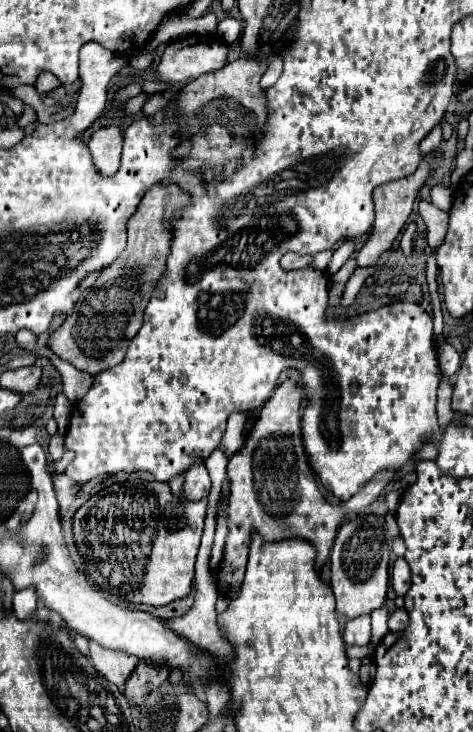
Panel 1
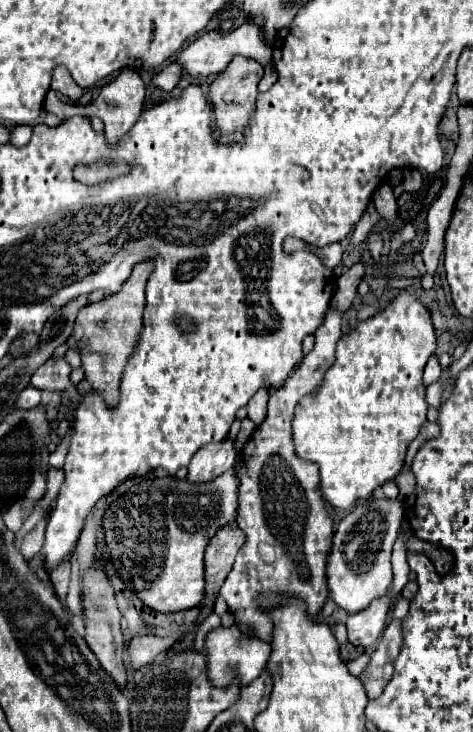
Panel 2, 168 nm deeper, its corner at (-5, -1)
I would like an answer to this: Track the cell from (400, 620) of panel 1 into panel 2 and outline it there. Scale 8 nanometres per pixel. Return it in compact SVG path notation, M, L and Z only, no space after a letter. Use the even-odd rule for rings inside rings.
M391 620L367 668L359 674L369 698L377 698L393 676L393 660L401 648L401 620Z

